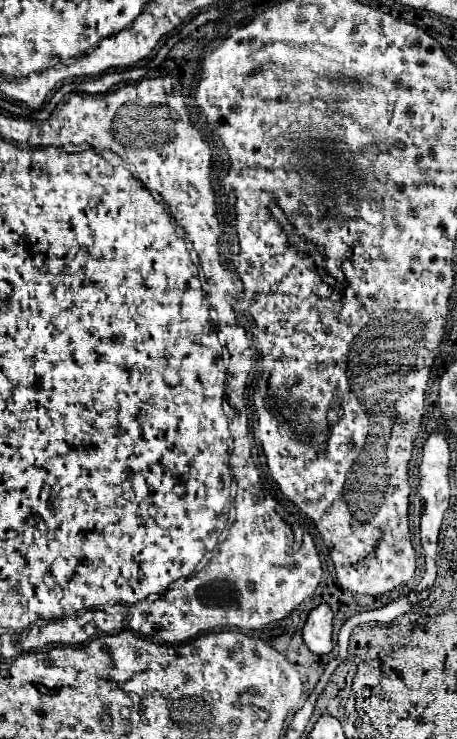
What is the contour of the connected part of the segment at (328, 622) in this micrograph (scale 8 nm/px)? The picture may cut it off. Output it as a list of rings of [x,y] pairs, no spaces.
[[[320,604],[308,614],[308,620],[304,626],[306,646],[320,656],[330,654],[334,648],[334,644],[332,644],[332,618],[334,618],[334,614],[332,614],[330,606]]]

